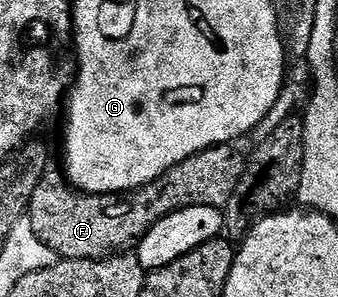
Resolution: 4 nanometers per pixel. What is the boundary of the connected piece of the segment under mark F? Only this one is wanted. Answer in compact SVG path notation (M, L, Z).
M231 145L211 147L181 161L159 179L121 195L86 195L77 191L58 170L48 170L31 198L33 233L65 259L109 259L132 249L165 217L194 207L226 208L247 170L247 159Z

